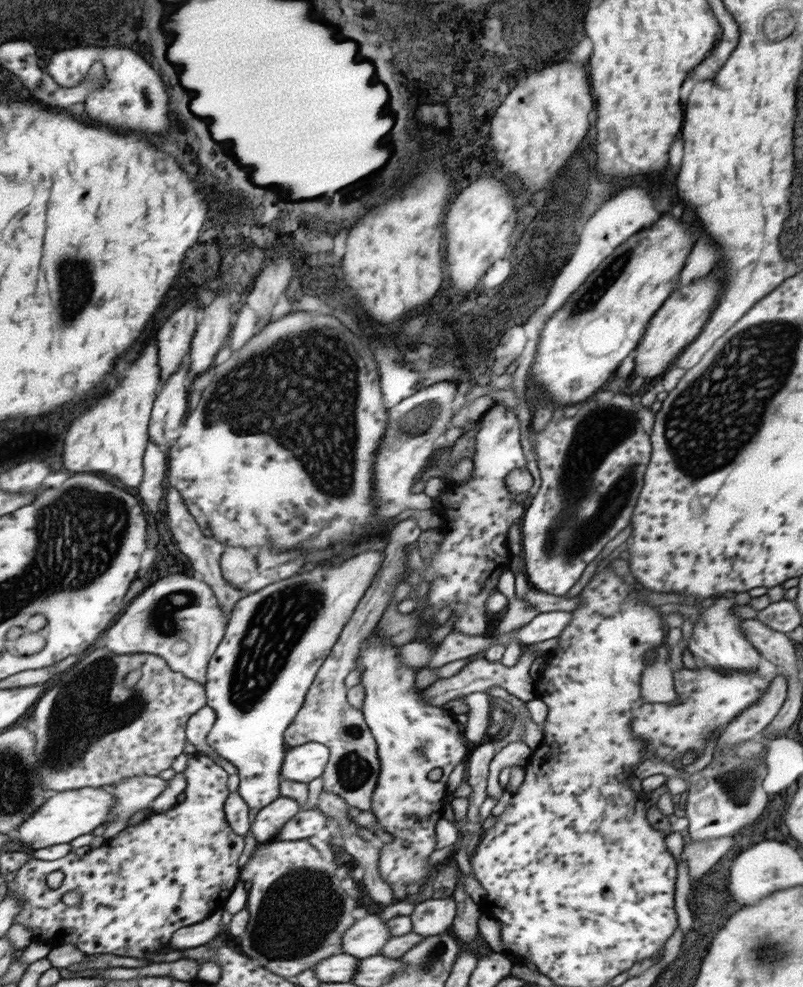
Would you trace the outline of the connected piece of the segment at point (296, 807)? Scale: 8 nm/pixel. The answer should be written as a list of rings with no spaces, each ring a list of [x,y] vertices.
[[[279,797],[271,805],[265,806],[252,821],[252,834],[257,843],[276,840],[281,829],[300,811],[300,803],[289,797]]]

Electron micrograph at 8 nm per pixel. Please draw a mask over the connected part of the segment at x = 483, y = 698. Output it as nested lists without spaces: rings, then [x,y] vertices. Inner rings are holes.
[[[475,691],[462,698],[467,706],[467,721],[464,737],[471,746],[487,740],[491,728],[489,696],[485,691]]]

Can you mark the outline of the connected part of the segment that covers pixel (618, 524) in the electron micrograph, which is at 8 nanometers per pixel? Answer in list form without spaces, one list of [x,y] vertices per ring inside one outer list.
[[[604,391],[598,394],[598,398],[591,400],[591,398],[581,404],[572,418],[561,418],[558,422],[549,422],[545,424],[543,430],[532,430],[531,435],[535,437],[535,453],[537,453],[537,468],[540,475],[540,485],[537,490],[537,494],[527,500],[529,502],[529,508],[527,508],[527,514],[524,514],[523,522],[521,522],[521,548],[523,554],[521,555],[521,570],[526,576],[526,580],[529,582],[532,589],[542,591],[545,594],[551,594],[552,596],[565,595],[565,592],[577,582],[577,578],[581,576],[581,572],[585,570],[585,566],[599,554],[601,548],[609,542],[612,538],[615,538],[615,534],[620,530],[623,530],[627,524],[629,524],[629,518],[631,518],[631,510],[635,506],[635,498],[639,494],[639,488],[641,488],[641,482],[643,482],[643,470],[647,468],[647,462],[649,462],[649,432],[651,432],[651,426],[653,426],[653,414],[649,410],[645,410],[643,406],[635,406],[627,395],[615,394],[611,391]]]

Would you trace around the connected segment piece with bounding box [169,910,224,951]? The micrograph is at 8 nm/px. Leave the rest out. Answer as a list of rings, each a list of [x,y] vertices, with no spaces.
[[[221,911],[213,913],[209,918],[204,921],[198,922],[196,925],[184,926],[177,930],[171,942],[169,942],[169,949],[179,949],[181,951],[201,945],[209,944],[211,940],[215,940],[221,930],[223,914]]]

